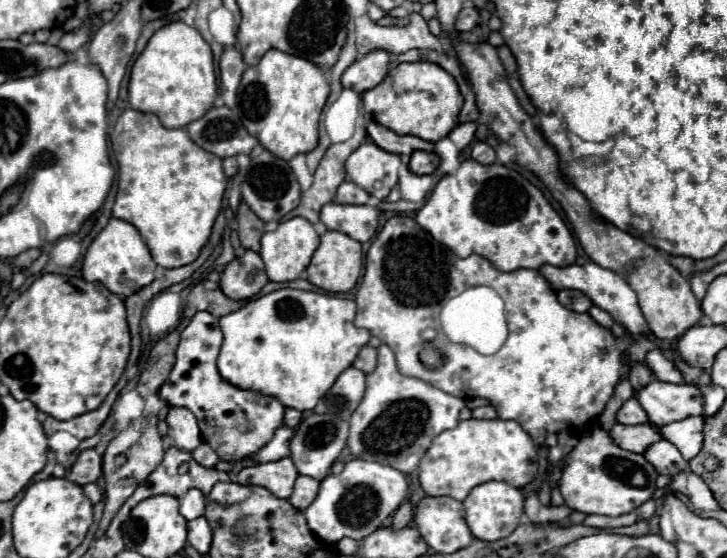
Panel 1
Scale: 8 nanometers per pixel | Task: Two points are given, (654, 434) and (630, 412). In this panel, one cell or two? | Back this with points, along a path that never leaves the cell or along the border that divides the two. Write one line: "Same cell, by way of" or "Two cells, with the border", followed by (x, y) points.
Two cells, with the border (617, 423), (630, 426), (649, 423)

